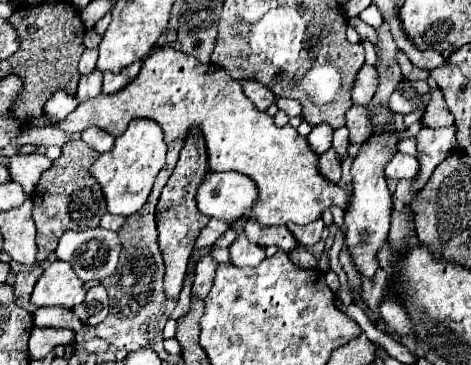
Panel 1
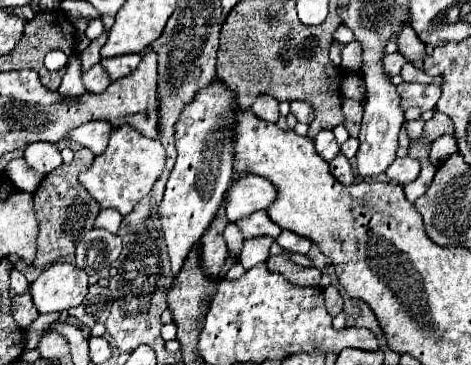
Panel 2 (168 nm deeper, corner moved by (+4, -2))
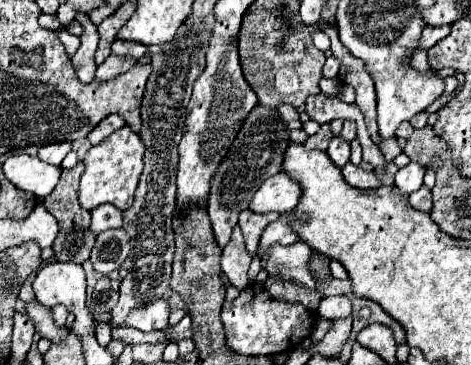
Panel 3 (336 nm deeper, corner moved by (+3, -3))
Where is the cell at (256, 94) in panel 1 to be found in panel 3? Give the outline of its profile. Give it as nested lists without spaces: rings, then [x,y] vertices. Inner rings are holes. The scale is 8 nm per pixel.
[[[279,105],[277,107],[279,117],[283,119],[283,123],[287,123],[289,129],[301,129],[303,123],[299,121],[299,111],[293,105]]]

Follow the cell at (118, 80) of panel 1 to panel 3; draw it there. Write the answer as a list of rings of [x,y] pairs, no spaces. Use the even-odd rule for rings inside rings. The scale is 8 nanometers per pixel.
[[[115,39],[113,41],[113,55],[135,55],[135,59],[143,57],[147,51],[147,47],[141,43],[135,43],[135,41],[121,41],[121,39]]]

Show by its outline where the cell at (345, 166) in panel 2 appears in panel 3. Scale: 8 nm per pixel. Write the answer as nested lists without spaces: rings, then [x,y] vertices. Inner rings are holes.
[[[347,163],[341,171],[343,171],[345,181],[351,187],[357,187],[357,189],[377,189],[381,185],[381,181],[377,179],[377,175],[373,171],[363,171],[361,167],[357,167],[353,163]]]

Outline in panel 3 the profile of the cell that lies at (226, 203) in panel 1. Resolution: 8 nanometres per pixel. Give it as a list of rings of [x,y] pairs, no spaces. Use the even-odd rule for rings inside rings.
[[[281,171],[259,187],[249,209],[259,213],[269,213],[269,211],[285,213],[285,211],[293,211],[299,199],[301,199],[301,185],[293,177]]]

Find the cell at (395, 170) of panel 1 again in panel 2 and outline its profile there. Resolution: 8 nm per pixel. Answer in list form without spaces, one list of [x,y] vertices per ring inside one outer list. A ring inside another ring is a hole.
[[[406,156],[406,158],[396,158],[396,160],[388,166],[386,176],[388,176],[392,182],[404,186],[406,182],[412,182],[414,178],[418,178],[418,172],[420,172],[418,160]]]

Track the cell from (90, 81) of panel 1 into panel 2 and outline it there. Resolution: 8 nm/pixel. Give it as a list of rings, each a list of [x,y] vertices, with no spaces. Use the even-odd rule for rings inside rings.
[[[98,64],[98,66],[92,66],[88,72],[82,74],[82,82],[84,82],[84,86],[86,86],[88,92],[100,94],[100,92],[104,92],[104,90],[108,88],[110,78],[108,78],[108,74],[104,72],[104,68]]]

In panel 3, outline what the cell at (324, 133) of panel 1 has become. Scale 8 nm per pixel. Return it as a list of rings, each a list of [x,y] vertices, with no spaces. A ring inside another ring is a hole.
[[[333,137],[331,143],[329,143],[329,149],[327,149],[327,155],[331,157],[331,161],[337,165],[337,167],[343,167],[347,161],[349,161],[349,143],[343,139],[343,137]]]

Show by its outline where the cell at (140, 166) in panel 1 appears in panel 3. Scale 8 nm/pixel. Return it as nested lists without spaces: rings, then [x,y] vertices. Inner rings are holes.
[[[121,127],[119,131],[111,133],[107,139],[103,139],[99,145],[91,147],[83,159],[85,173],[81,177],[81,205],[87,211],[93,211],[95,207],[103,203],[111,203],[117,209],[125,211],[133,205],[133,193],[139,183],[139,175],[143,171],[143,141],[137,133],[131,131],[131,127]]]

